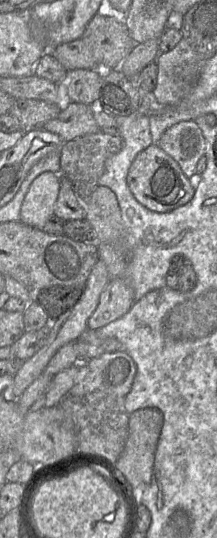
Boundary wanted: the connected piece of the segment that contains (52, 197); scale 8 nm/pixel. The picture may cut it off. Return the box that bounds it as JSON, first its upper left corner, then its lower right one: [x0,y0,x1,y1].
[20,171,60,230]

